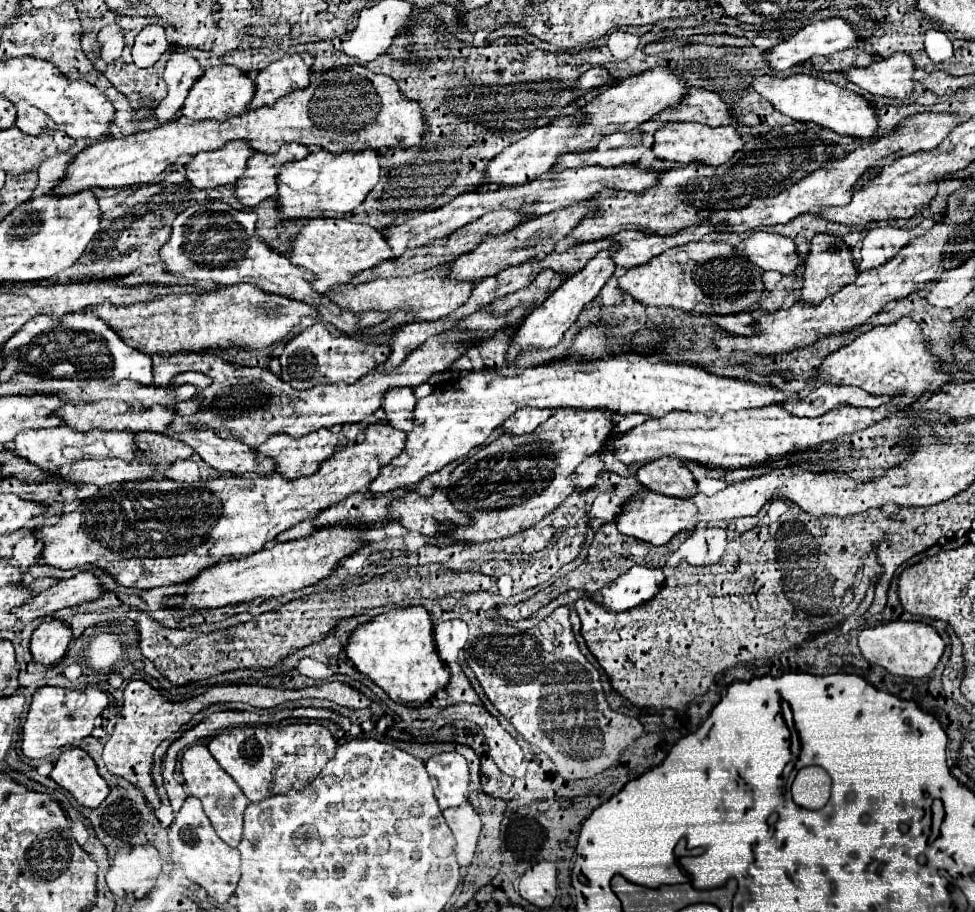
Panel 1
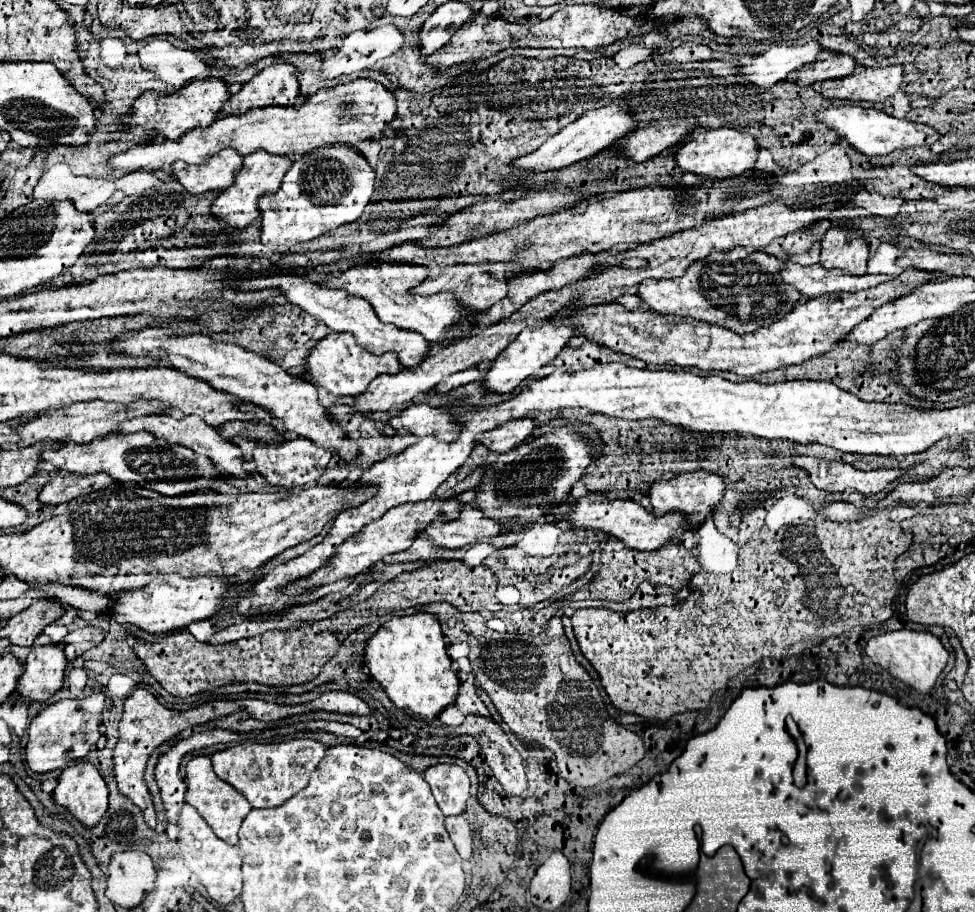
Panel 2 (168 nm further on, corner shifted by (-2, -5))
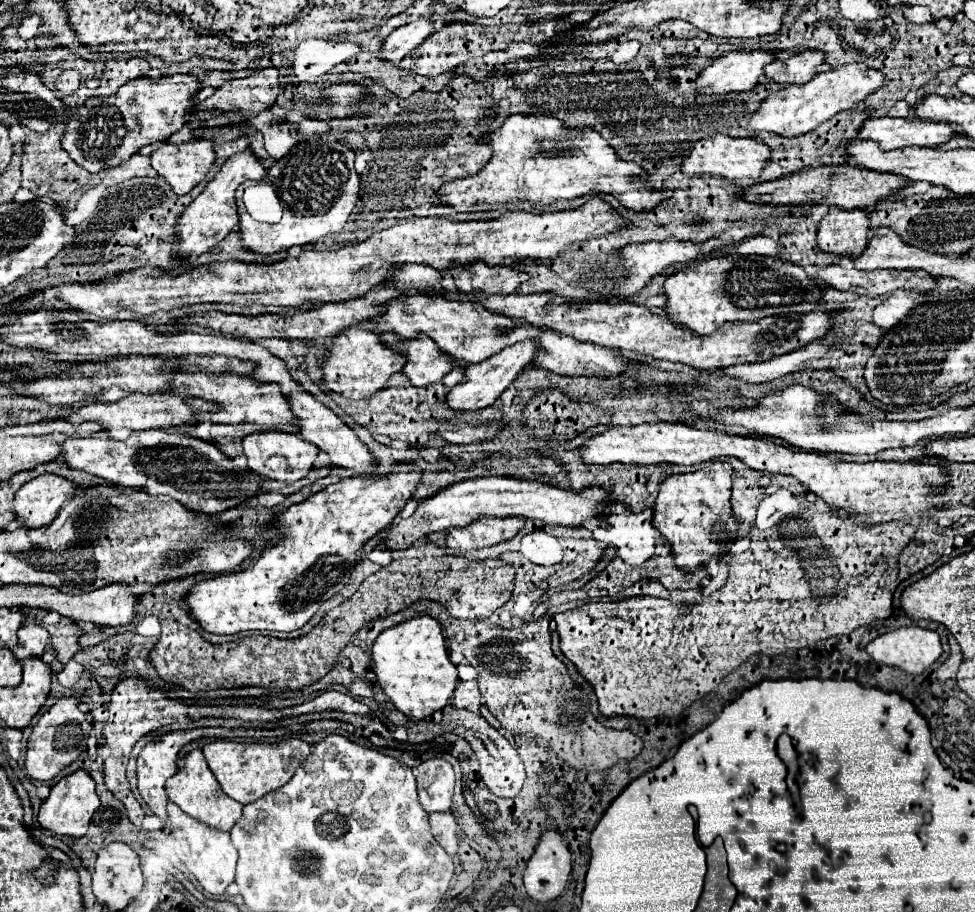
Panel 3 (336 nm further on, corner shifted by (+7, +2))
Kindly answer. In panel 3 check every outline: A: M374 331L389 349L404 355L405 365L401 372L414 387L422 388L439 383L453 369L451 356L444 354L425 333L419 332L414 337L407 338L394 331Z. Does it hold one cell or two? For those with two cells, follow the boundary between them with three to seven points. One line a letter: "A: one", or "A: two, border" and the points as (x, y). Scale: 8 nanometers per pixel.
A: one

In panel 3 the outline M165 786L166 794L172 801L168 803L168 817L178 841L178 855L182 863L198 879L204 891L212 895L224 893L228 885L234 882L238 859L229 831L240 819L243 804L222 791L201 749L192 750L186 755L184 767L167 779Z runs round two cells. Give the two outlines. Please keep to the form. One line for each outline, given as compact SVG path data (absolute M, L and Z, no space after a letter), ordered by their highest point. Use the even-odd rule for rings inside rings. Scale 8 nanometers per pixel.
M201 749L192 750L186 755L184 767L167 779L165 786L169 800L204 826L229 832L242 815L243 804L231 799L222 791L222 786L208 768Z
M168 803L168 817L170 817L172 829L174 829L174 837L178 841L178 855L182 859L182 863L198 879L198 883L204 887L204 891L212 893L212 895L224 893L228 885L234 882L236 859L238 859L236 848L231 842L230 832L219 831L208 825L204 826L194 817L190 817L188 813L184 813L176 803Z

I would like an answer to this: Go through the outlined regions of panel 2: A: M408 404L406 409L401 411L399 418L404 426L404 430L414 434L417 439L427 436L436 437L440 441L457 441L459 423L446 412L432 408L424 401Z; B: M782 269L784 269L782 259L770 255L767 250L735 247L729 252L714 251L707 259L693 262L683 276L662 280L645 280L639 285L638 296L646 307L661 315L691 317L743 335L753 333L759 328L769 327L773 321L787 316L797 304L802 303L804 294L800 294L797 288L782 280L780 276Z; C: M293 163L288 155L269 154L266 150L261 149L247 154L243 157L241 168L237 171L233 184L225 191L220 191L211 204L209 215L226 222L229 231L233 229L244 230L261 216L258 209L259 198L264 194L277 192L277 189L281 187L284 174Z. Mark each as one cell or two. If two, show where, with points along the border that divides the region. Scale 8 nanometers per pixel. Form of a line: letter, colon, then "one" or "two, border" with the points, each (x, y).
A: one
B: one
C: one

